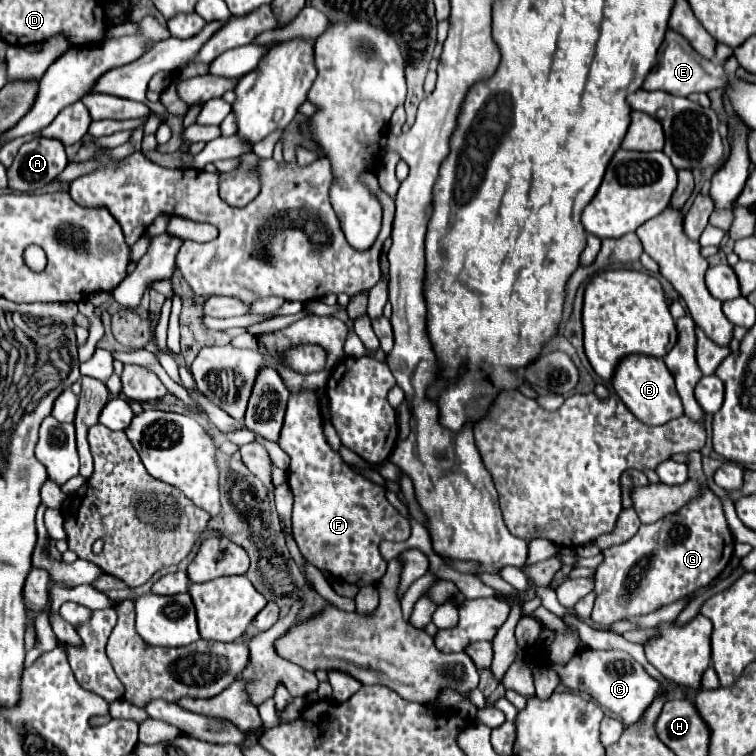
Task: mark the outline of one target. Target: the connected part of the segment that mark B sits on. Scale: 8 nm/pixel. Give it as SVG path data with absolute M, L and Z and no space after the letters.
M648 355L624 357L612 375L612 387L616 395L624 401L624 405L630 409L630 413L646 425L664 425L684 413L682 401L674 387L674 377L662 359L652 359Z

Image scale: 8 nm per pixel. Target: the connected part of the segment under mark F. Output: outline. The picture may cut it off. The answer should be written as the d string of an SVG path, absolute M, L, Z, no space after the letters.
M314 391L290 393L288 411L278 445L290 457L288 485L294 493L292 507L292 535L298 543L300 553L314 563L318 569L326 569L330 575L348 581L352 585L376 585L386 571L386 561L382 559L378 545L380 541L406 541L410 537L410 523L396 507L392 507L384 495L384 487L372 483L370 479L352 471L350 465L328 445L324 435L324 423L320 415L320 405Z

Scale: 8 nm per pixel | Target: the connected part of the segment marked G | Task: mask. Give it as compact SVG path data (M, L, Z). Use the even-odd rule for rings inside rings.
M702 489L702 495L688 503L684 511L652 525L642 525L630 541L602 553L604 561L594 577L596 601L592 619L596 623L616 623L652 613L708 585L730 563L734 539L722 511L722 501L710 489Z

